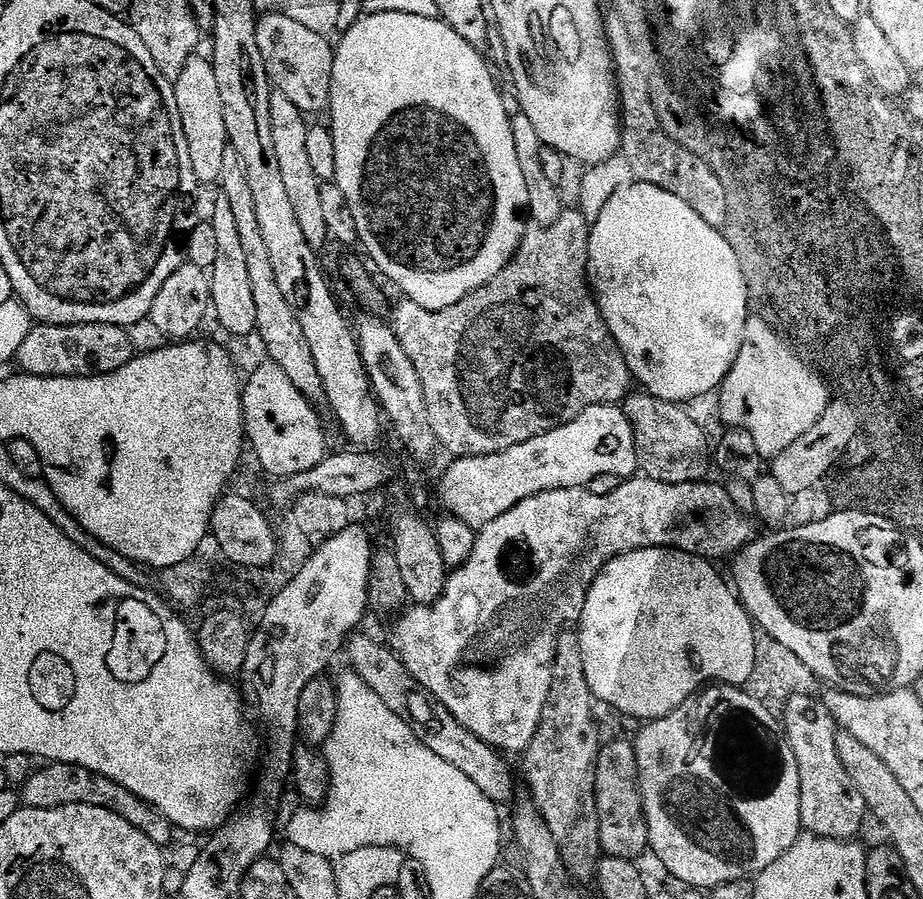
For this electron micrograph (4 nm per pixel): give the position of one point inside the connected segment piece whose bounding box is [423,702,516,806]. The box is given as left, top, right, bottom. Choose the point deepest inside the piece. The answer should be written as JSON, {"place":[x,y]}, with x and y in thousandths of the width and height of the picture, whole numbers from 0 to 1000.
{"place":[524,851]}

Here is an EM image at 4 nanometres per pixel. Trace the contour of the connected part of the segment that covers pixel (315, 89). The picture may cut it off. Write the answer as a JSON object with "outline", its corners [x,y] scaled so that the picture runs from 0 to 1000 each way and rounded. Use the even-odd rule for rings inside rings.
{"outline":[[[296,13],[278,21],[277,41],[291,95],[298,101],[300,98],[307,110],[323,118],[326,127],[347,125],[350,120],[352,123],[360,109],[360,79],[364,68],[361,46],[355,40],[346,40],[340,33],[332,33],[327,24],[310,20],[310,16]]]}

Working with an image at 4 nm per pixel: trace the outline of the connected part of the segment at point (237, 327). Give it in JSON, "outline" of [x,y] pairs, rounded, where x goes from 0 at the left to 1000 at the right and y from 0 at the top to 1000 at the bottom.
{"outline":[[[243,211],[237,212],[235,218],[230,259],[232,261],[231,273],[234,275],[234,284],[230,290],[232,300],[229,299],[228,303],[231,313],[230,334],[233,353],[246,367],[251,365],[252,370],[270,372],[272,367],[278,365],[277,338],[275,338],[263,265],[258,258],[256,242],[249,229],[249,220]]]}

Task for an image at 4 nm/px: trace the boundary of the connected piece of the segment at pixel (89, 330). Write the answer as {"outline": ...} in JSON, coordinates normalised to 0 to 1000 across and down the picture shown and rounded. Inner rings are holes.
{"outline":[[[49,360],[36,364],[20,395],[21,413],[31,418],[119,418],[142,403],[143,378],[135,366],[122,360]]]}

